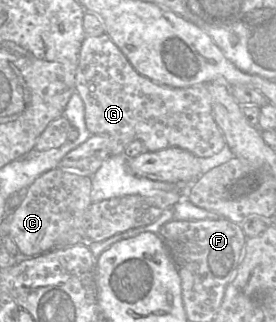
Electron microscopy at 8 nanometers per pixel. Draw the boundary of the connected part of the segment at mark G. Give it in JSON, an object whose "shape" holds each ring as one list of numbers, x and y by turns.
{"shape":[[106,33,84,38,79,52,75,92,84,103,84,118,88,131,92,135,107,135,110,138,110,155,122,154,126,146,135,140,140,140,149,152,179,147,199,158,211,158,220,154,226,147,224,136,213,116,211,96,206,84,173,88,153,82,132,67]]}

